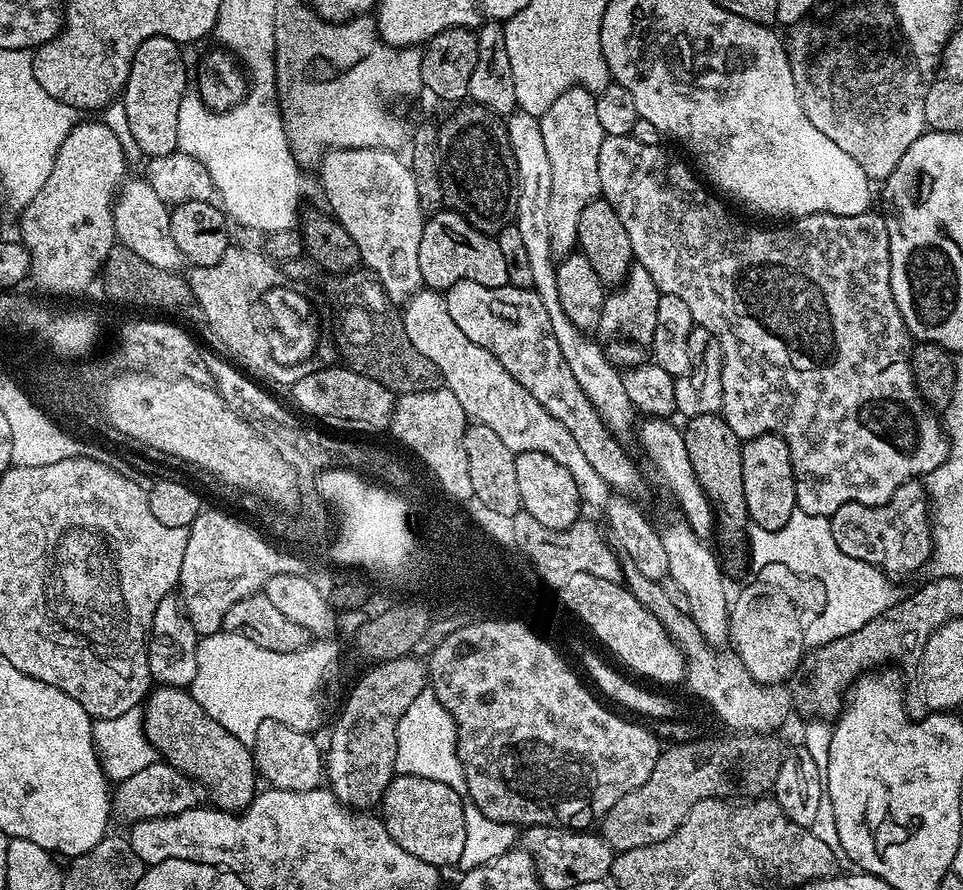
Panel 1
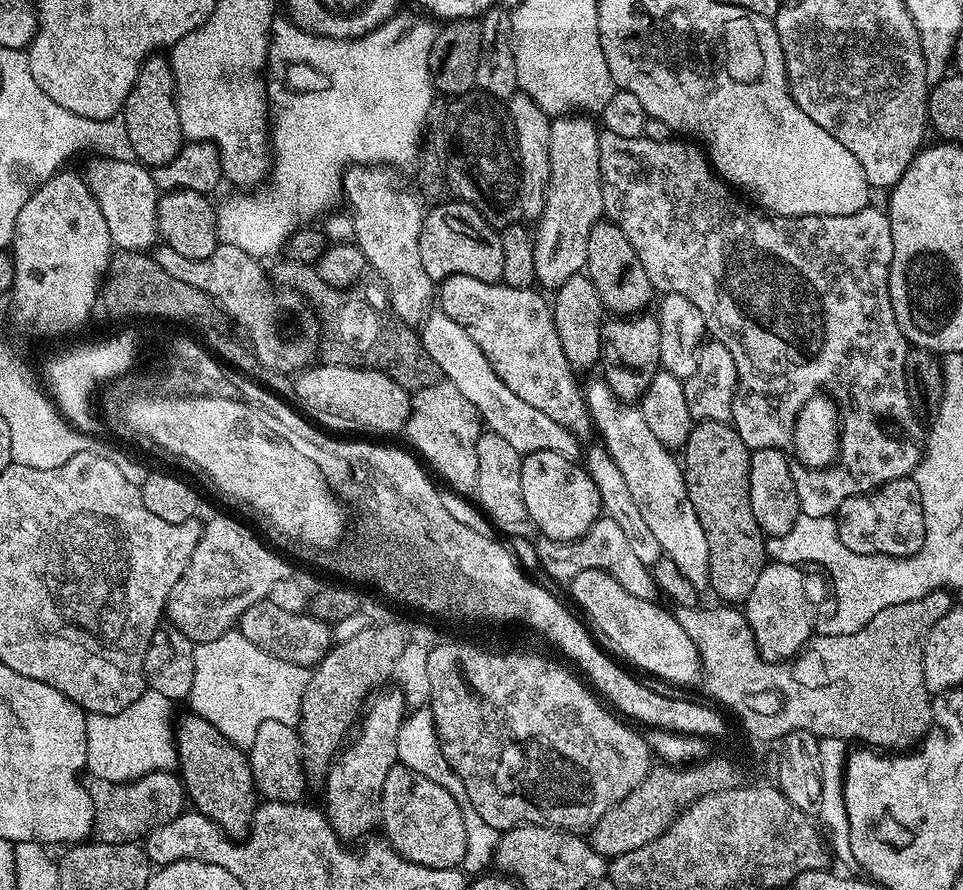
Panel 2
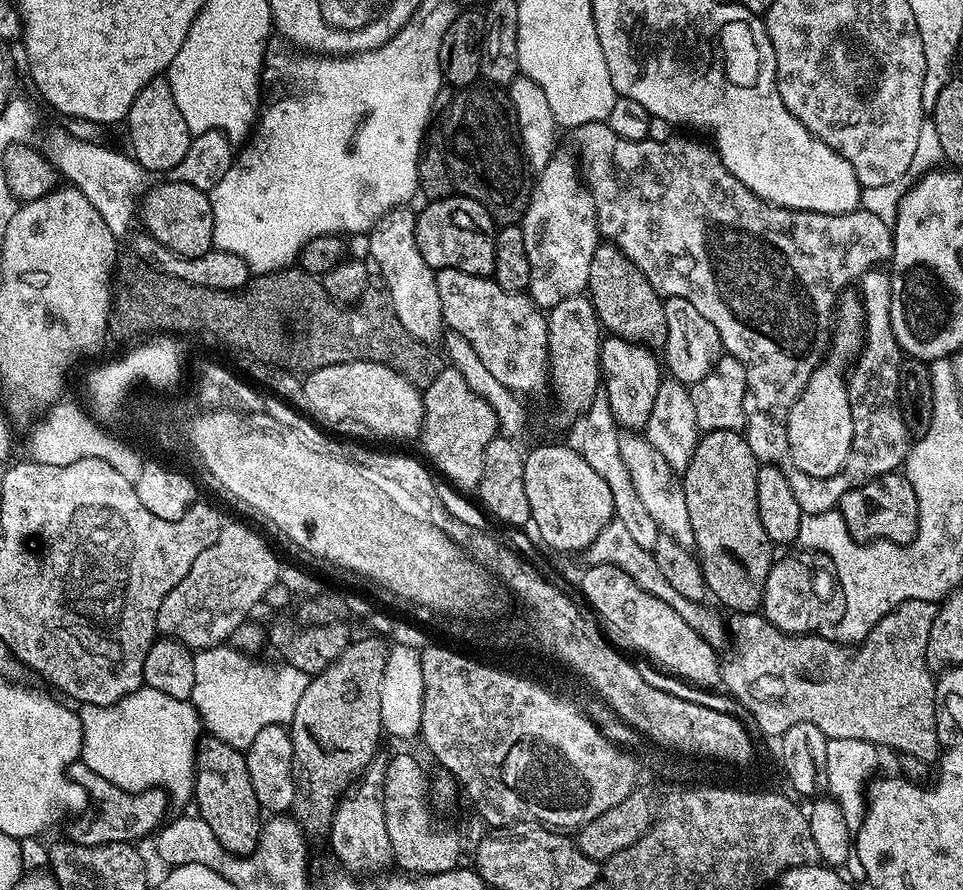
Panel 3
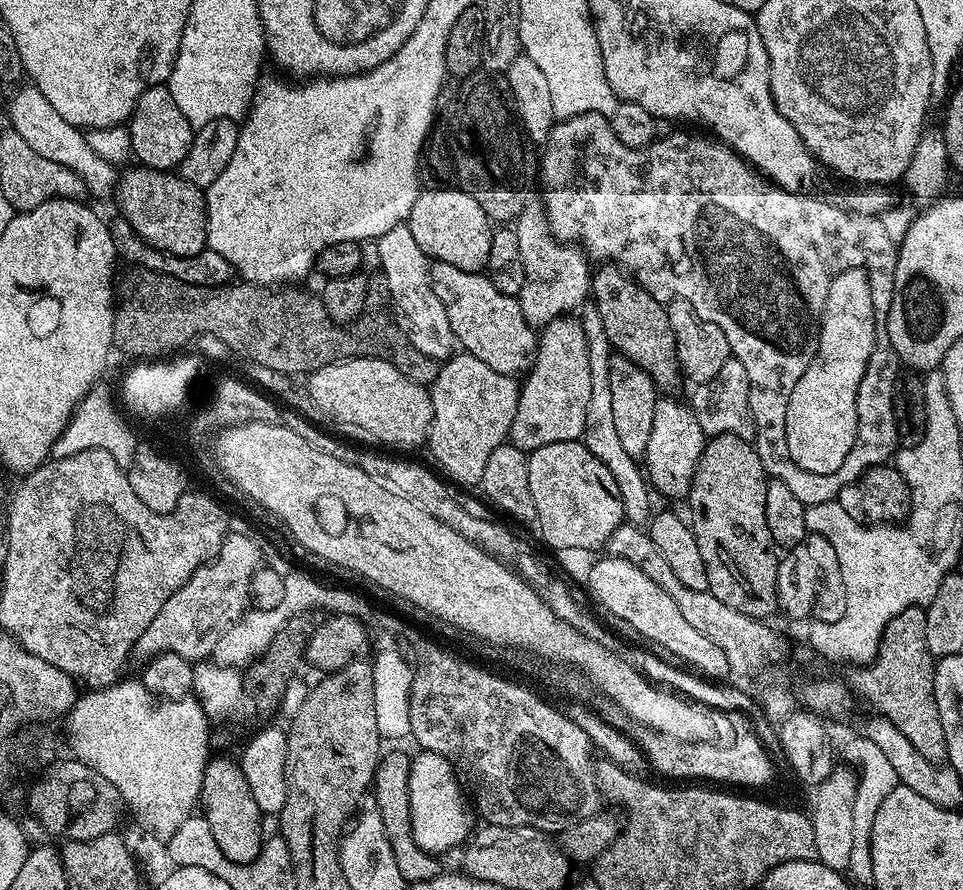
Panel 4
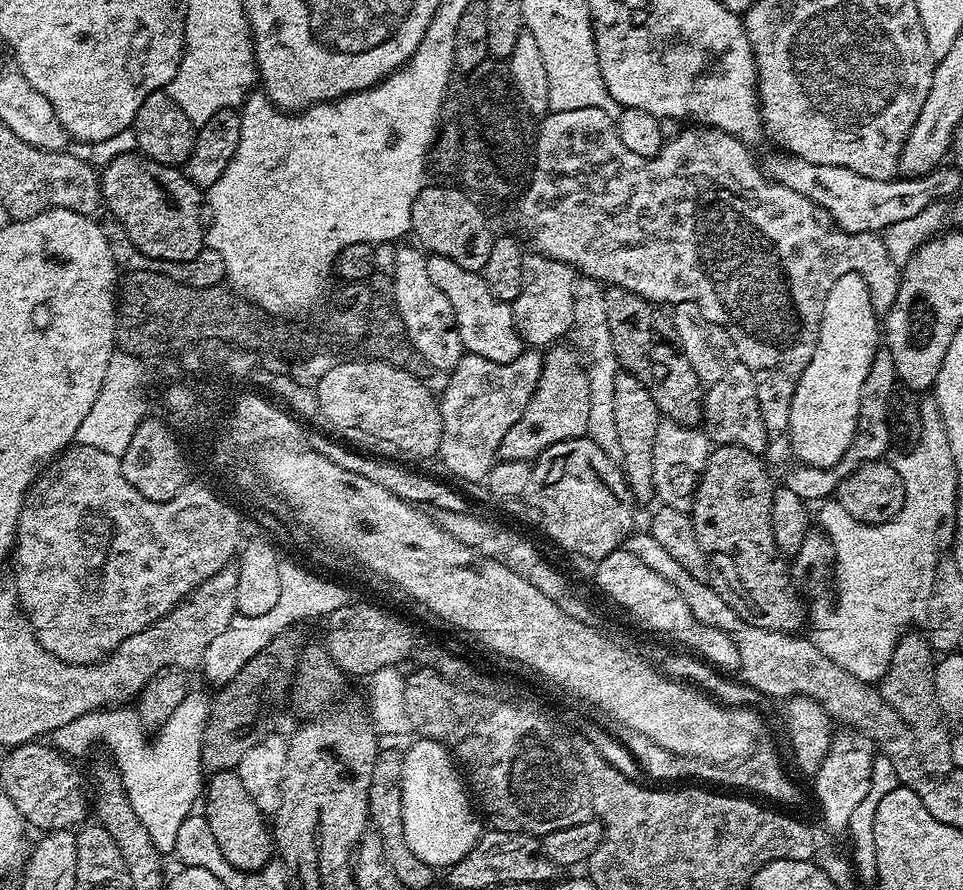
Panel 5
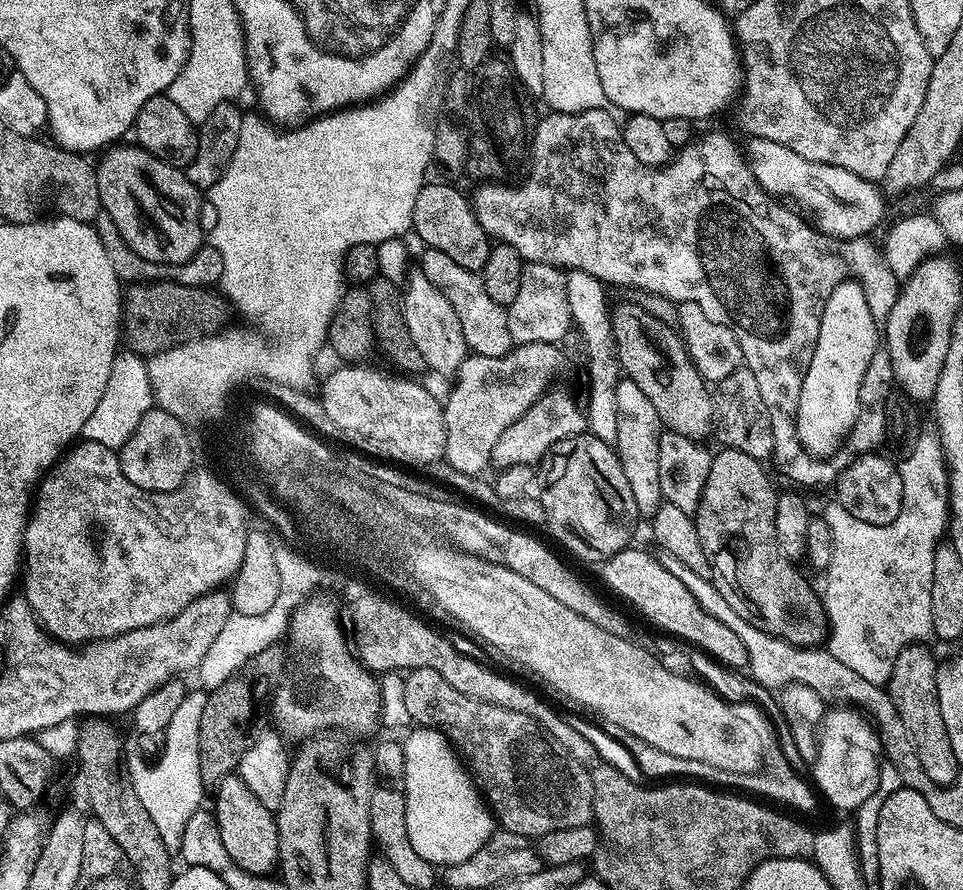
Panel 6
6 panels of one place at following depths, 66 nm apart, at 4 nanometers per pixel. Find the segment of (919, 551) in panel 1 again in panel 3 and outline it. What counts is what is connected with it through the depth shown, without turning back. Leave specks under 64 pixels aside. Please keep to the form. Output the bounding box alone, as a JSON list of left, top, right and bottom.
[838,470,918,544]

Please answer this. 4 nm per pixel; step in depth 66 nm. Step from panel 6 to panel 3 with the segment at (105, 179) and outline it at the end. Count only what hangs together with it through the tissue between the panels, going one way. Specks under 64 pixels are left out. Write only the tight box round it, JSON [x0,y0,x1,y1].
[138,179,214,256]

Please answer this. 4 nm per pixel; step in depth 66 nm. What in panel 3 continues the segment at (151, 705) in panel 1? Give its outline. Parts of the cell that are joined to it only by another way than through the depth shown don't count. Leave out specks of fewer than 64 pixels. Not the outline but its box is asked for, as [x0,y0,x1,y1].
[194,735,262,856]

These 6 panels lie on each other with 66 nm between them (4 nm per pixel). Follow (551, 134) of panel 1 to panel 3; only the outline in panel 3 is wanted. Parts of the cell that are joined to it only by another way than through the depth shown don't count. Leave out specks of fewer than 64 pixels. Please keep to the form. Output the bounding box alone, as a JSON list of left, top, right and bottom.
[519,150,602,310]

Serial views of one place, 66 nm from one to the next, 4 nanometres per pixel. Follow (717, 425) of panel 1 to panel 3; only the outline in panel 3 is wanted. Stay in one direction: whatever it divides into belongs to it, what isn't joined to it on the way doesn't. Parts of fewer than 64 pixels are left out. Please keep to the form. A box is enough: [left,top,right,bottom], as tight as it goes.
[682,430,774,614]

